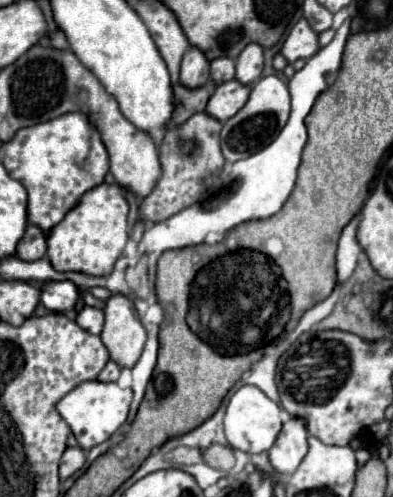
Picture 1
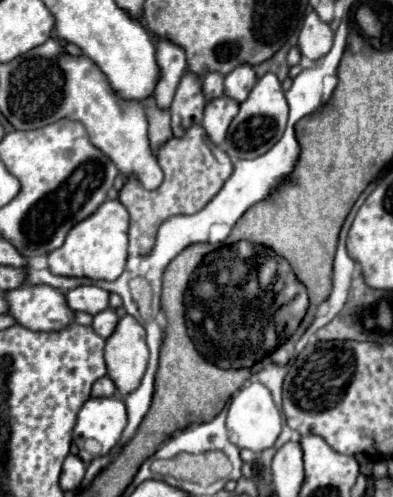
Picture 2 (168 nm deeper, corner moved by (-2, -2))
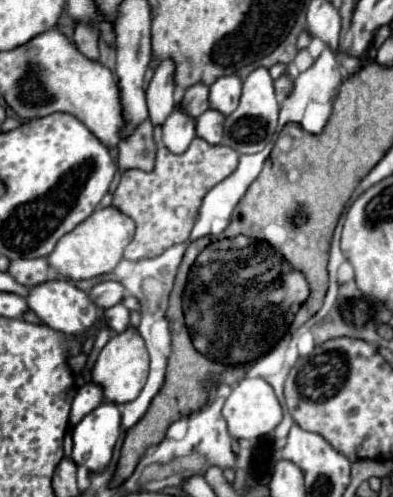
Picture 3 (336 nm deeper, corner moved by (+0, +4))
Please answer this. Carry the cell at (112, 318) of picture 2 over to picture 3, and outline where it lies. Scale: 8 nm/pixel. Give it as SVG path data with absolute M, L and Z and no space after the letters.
M116 304L108 310L104 310L104 318L106 318L108 328L114 332L122 332L130 324L130 312L122 304Z

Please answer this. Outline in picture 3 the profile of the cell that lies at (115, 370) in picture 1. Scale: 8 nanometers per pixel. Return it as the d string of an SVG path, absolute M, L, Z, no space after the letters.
M86 382L78 388L78 394L74 398L72 404L72 412L70 412L70 426L76 426L90 410L94 410L94 406L98 406L98 402L104 400L104 392L102 386L98 386L96 382Z

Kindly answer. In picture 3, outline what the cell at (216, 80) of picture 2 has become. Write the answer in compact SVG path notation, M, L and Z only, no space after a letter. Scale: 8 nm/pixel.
M202 82L190 86L186 92L184 92L184 98L182 98L182 108L192 116L192 118L198 118L202 112L206 112L210 106L208 106L208 94L210 94L210 88Z

